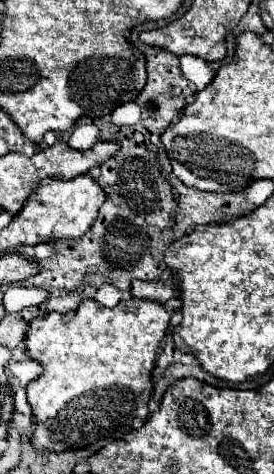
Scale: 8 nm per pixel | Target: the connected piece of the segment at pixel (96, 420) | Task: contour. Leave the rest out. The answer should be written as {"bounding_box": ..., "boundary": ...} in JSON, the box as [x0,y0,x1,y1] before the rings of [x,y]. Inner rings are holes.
{"bounding_box":[25,298,171,452],"boundary":[[[141,298],[123,300],[115,308],[105,308],[95,300],[83,300],[75,310],[73,318],[51,312],[47,316],[31,320],[25,334],[27,350],[43,366],[43,374],[27,386],[27,396],[35,418],[31,444],[37,450],[65,452],[87,448],[93,442],[105,444],[105,438],[119,438],[127,430],[139,428],[149,416],[147,402],[153,392],[151,374],[169,320],[171,312],[165,310],[163,304]]]}

